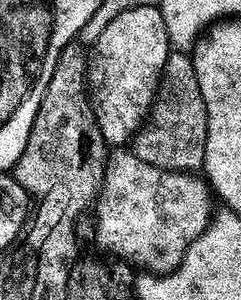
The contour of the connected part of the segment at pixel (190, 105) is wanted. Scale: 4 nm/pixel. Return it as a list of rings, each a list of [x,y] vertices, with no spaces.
[[[173,53],[162,82],[162,93],[148,121],[135,135],[134,142],[140,145],[141,152],[148,157],[145,159],[159,167],[181,172],[199,171],[205,161],[206,143],[209,141],[208,110],[200,99],[200,78],[196,75],[195,64],[188,62],[184,54]]]

